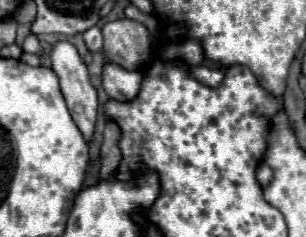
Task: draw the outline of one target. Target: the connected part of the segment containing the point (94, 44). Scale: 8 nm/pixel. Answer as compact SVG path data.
M93 25L91 29L87 29L83 33L83 39L85 39L85 45L89 51L101 51L101 45L103 45L103 37L101 37L101 27Z

